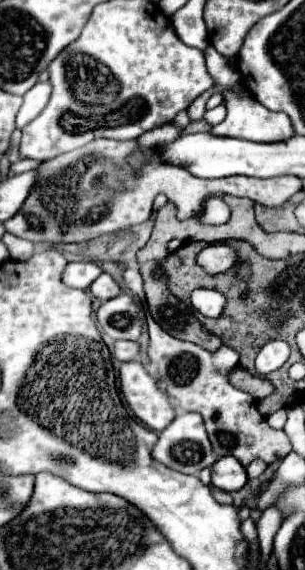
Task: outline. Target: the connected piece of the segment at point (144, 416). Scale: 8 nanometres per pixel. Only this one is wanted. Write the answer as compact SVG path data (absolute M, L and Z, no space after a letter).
M140 361L120 365L120 387L134 415L152 431L166 429L176 417L168 397L158 389L156 379L144 371Z

